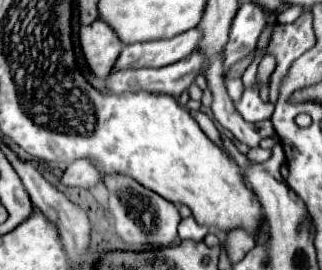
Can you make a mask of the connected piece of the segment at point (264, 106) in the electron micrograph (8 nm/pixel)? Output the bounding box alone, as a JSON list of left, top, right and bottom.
[235,81,274,123]

